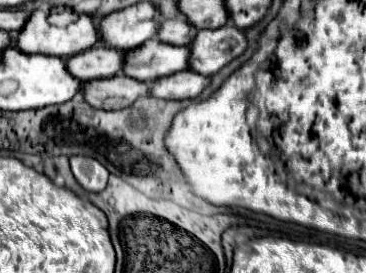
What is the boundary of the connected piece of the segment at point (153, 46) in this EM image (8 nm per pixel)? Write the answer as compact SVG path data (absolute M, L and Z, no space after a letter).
M151 39L141 45L141 49L133 49L127 53L123 73L133 79L151 83L171 73L189 71L189 61L189 47L175 47L159 39Z

